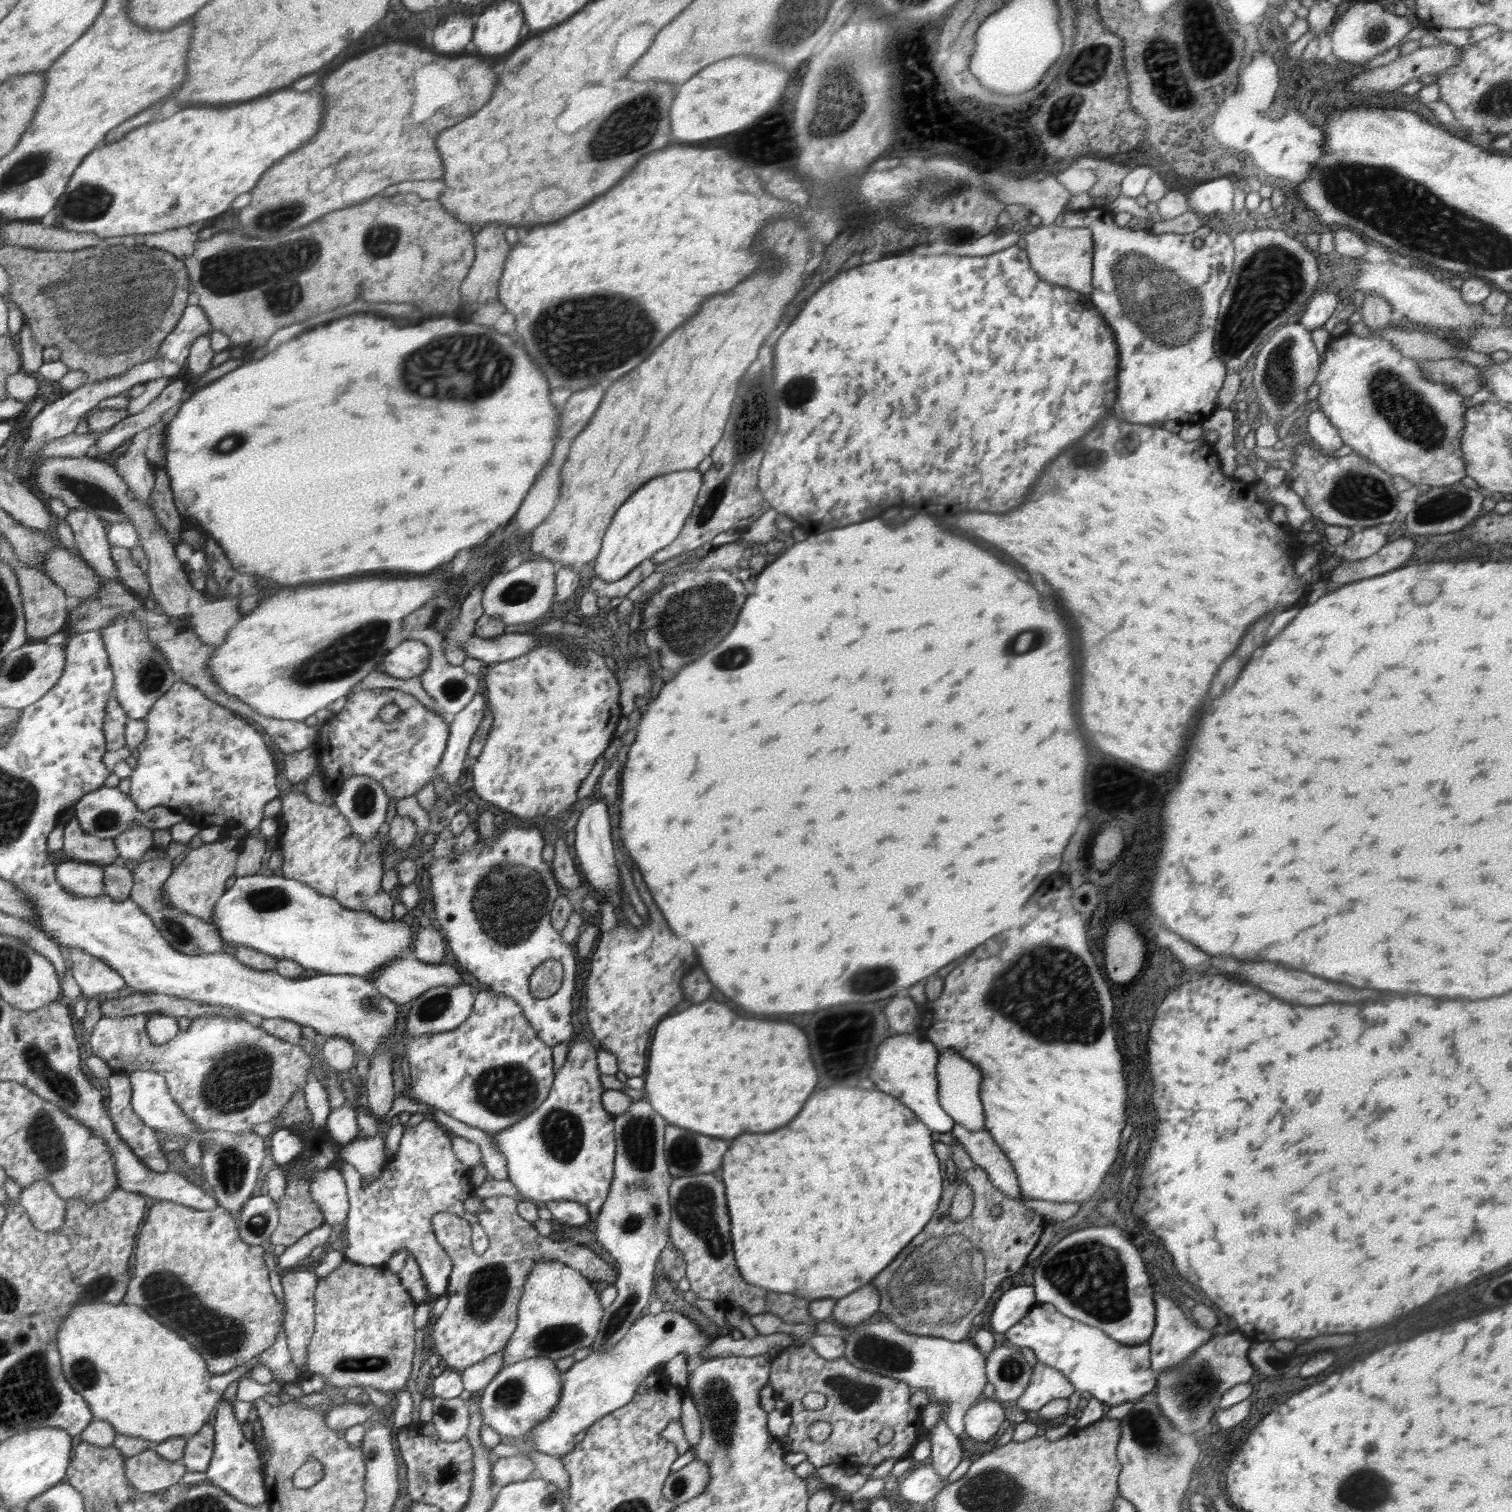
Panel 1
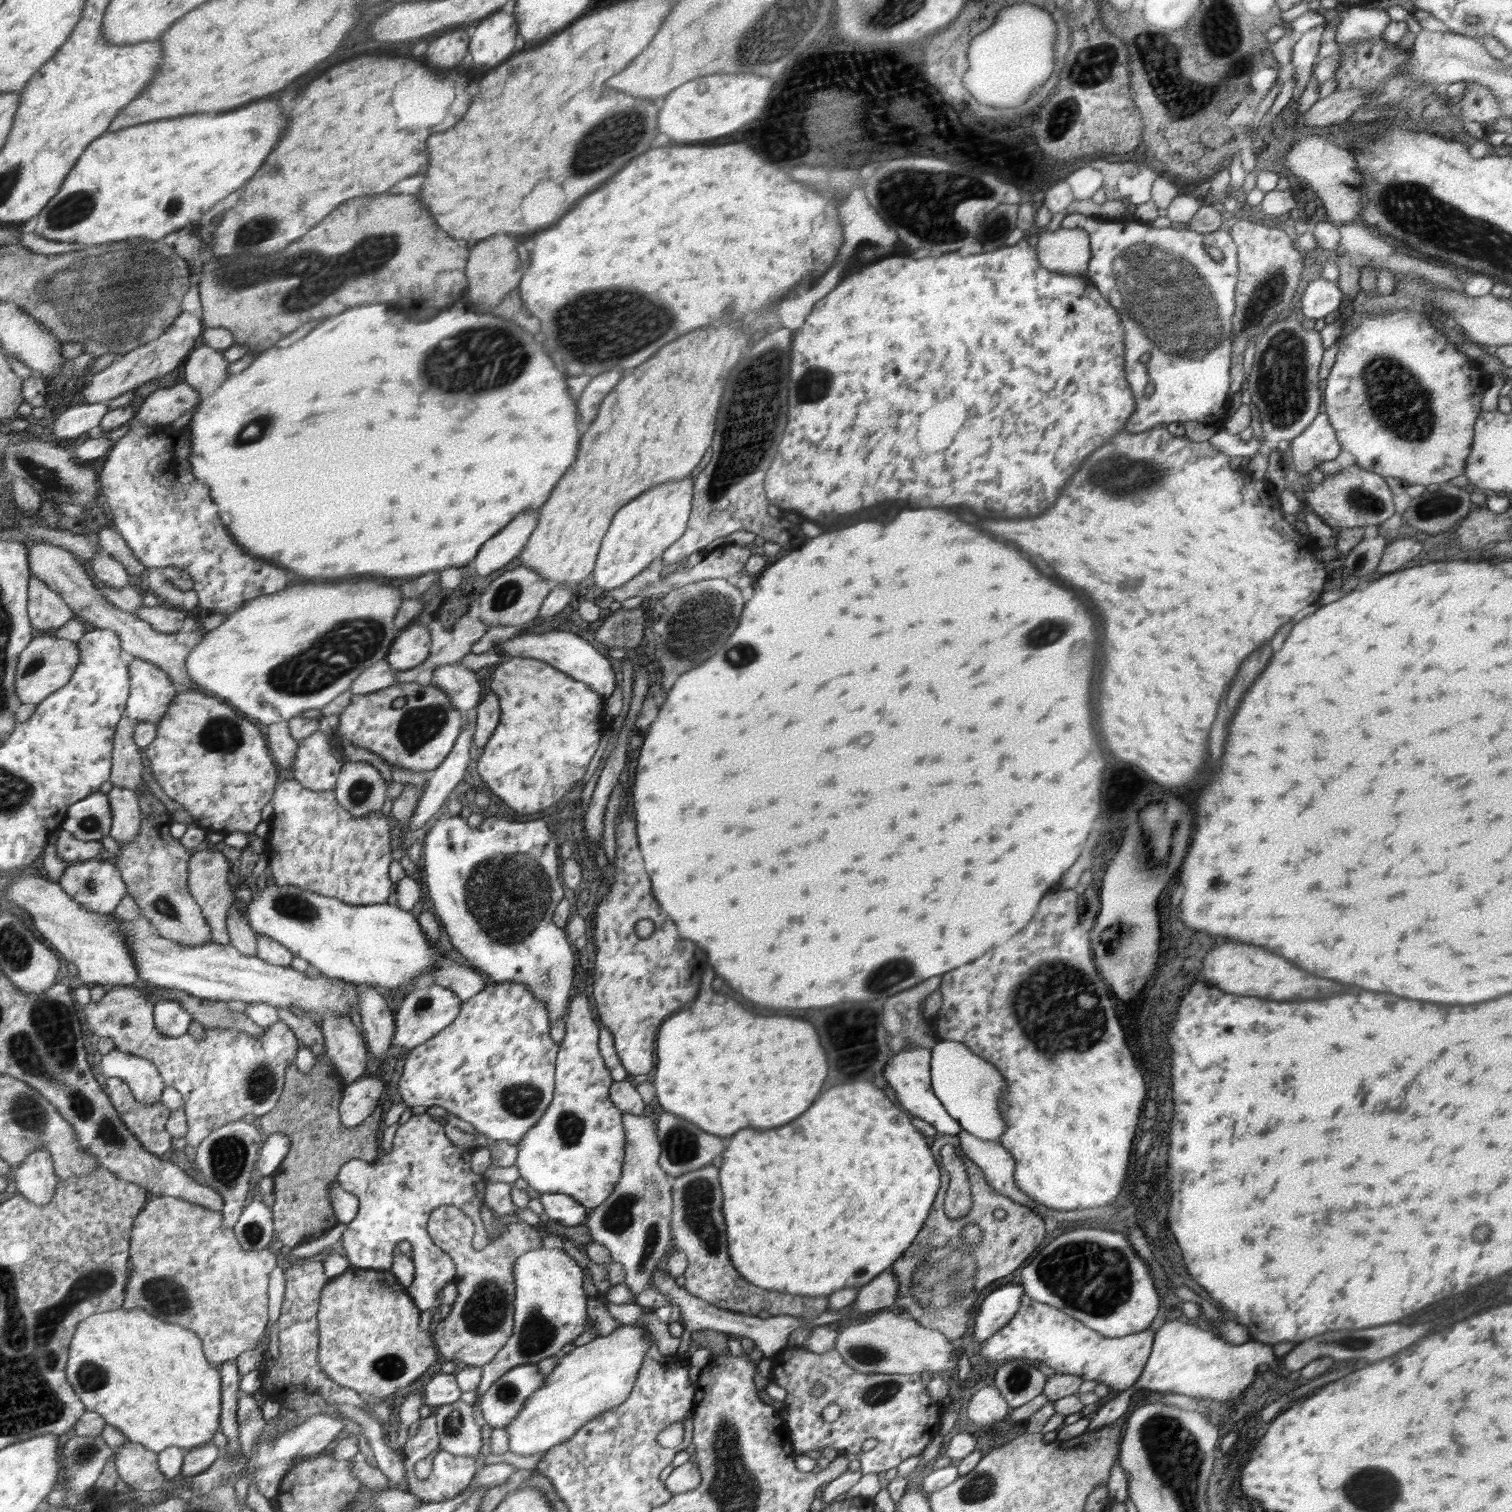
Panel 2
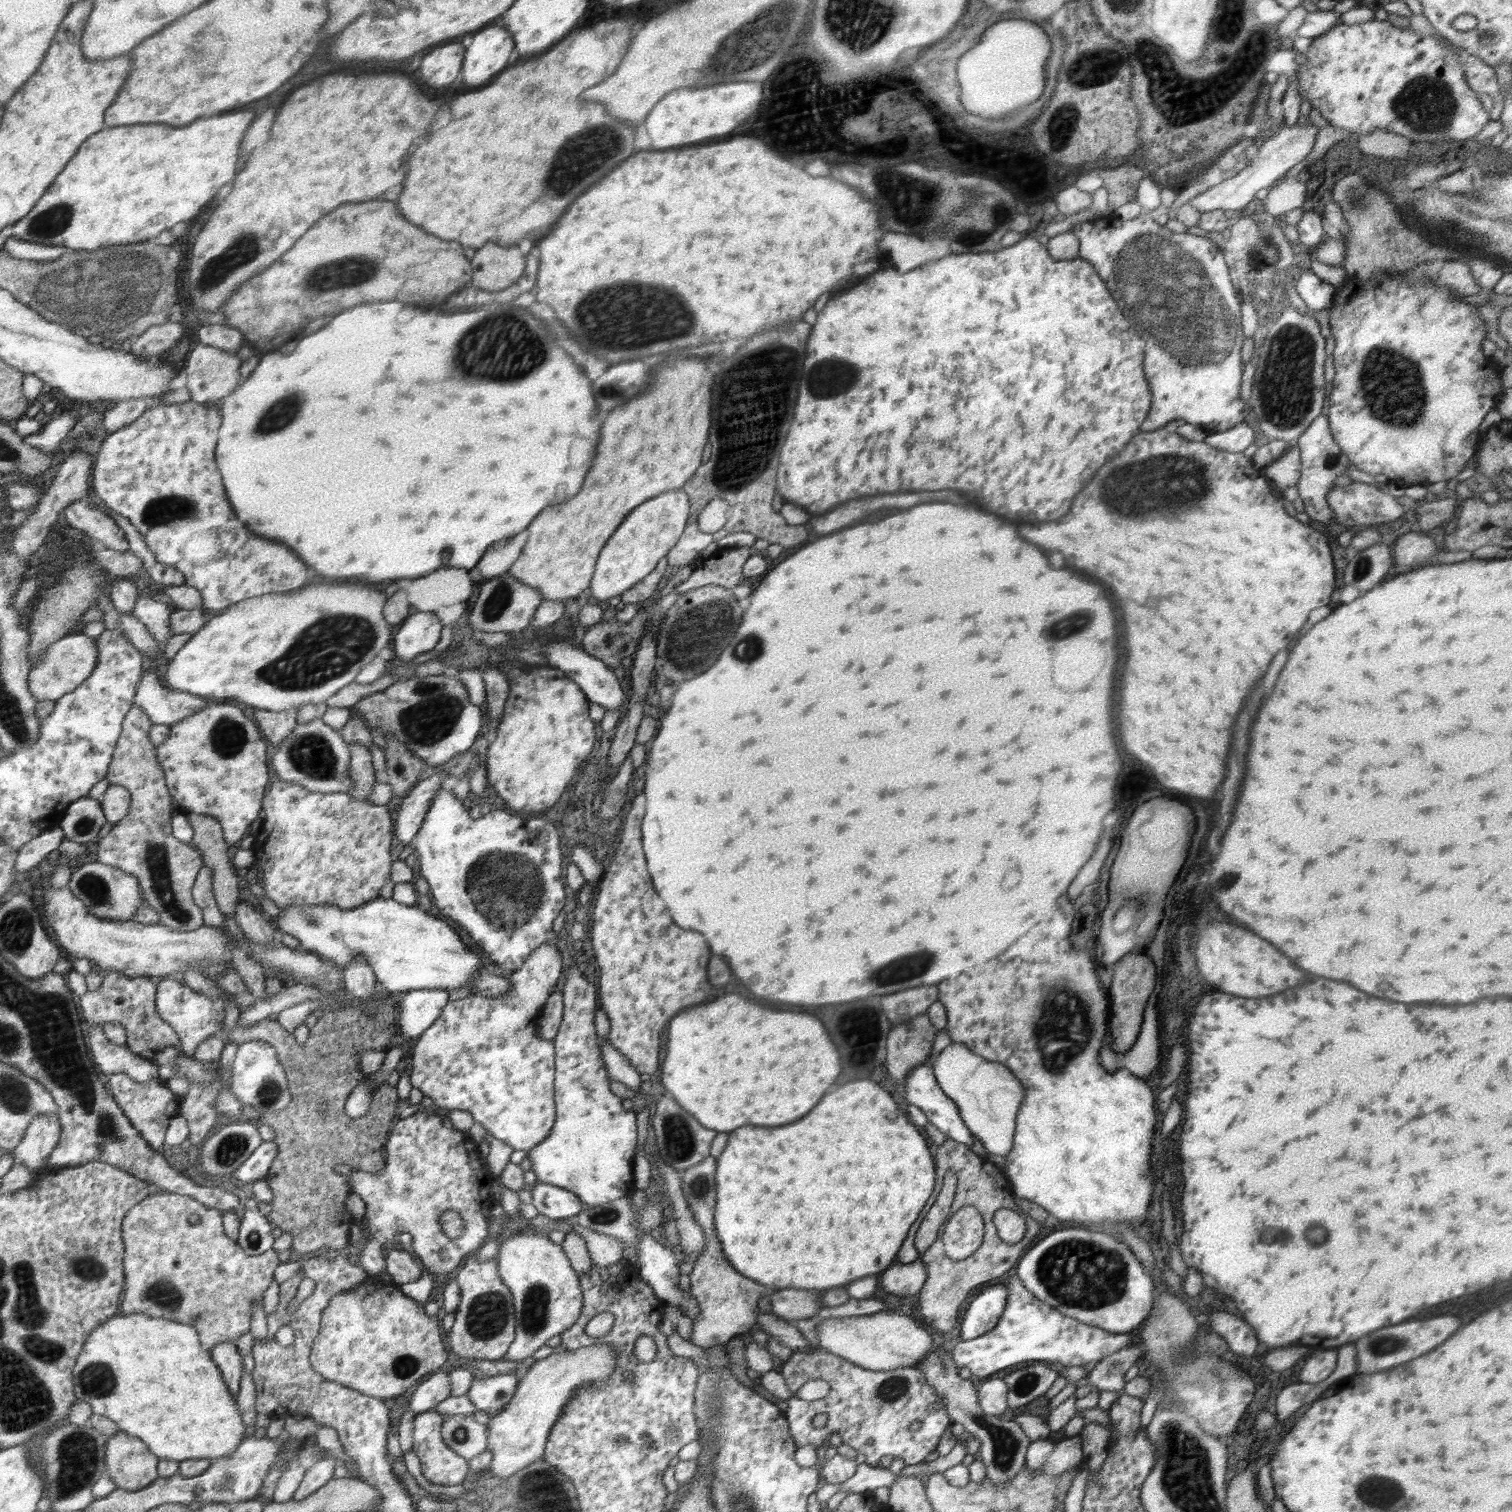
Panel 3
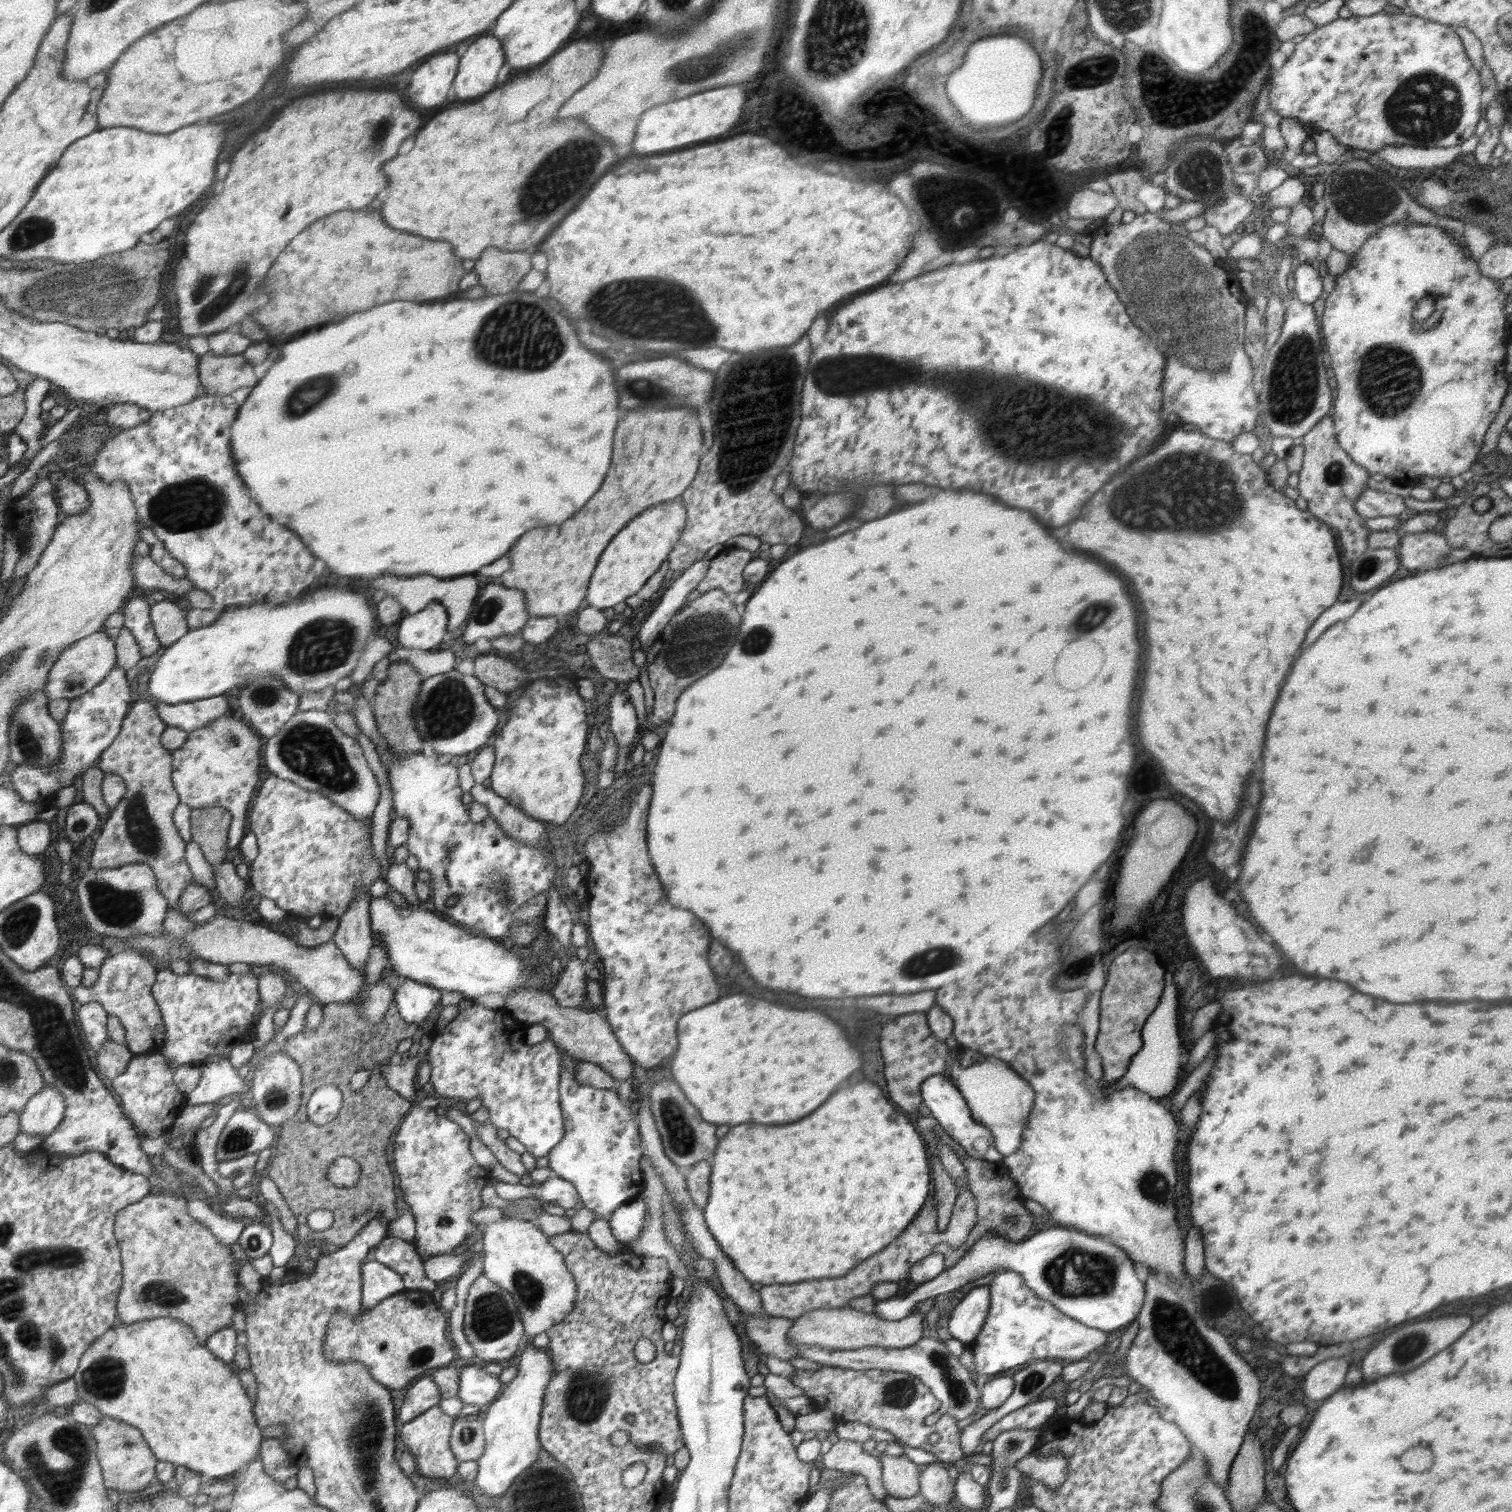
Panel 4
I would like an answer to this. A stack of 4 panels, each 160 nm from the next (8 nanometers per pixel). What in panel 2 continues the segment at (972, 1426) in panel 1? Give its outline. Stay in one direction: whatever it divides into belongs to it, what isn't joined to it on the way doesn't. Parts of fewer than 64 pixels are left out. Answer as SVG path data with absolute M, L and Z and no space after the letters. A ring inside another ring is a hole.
M988 1385L972 1395L966 1412L967 1418L976 1427L986 1427L1004 1421L1010 1408L998 1387Z

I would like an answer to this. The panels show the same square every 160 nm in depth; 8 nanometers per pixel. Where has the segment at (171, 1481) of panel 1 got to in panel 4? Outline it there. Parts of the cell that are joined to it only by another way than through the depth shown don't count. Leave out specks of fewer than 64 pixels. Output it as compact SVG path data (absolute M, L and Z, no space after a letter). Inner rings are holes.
M105 1414L96 1427L92 1427L98 1448L99 1466L103 1467L104 1483L108 1489L118 1491L121 1495L142 1491L157 1482L156 1470L161 1462L144 1441L143 1432L122 1421L116 1421Z

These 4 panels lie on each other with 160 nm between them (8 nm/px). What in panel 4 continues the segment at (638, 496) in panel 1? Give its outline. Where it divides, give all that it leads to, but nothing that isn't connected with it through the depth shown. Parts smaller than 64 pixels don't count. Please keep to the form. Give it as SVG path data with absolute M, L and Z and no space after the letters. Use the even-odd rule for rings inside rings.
M681 497L674 501L656 505L656 510L648 510L648 514L640 513L640 518L628 526L628 530L620 531L620 538L604 549L604 558L600 566L596 565L592 574L592 590L588 592L586 606L597 609L610 608L619 602L626 602L630 596L638 594L646 581L668 558L669 552L678 544L686 523L686 509Z

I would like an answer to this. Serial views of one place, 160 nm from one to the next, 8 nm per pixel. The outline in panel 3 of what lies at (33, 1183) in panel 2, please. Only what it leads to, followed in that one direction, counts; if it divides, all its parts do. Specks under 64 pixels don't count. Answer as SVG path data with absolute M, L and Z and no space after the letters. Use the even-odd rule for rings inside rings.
M41 1114L40 1117L36 1117L24 1133L23 1140L15 1148L15 1160L27 1166L28 1170L35 1170L39 1166L47 1168L52 1151L59 1144L62 1130L62 1120L58 1114Z

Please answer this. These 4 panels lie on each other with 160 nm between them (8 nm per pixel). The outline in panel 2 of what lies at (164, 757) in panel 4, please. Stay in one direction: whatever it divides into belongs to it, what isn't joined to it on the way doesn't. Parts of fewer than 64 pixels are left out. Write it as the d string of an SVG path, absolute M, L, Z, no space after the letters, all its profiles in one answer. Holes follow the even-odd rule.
M125 715L118 724L118 732L115 733L115 750L113 752L113 765L111 782L113 786L128 787L139 794L136 790L142 786L142 758L138 754L134 734L136 730L135 719ZM149 790L142 791L144 796L138 797L143 815L139 833L132 841L120 842L122 851L116 856L115 865L126 883L128 896L137 902L140 912L153 924L158 935L180 945L204 945L211 940L211 927L188 889L189 866L194 852L185 849L179 838L168 834L173 820Z

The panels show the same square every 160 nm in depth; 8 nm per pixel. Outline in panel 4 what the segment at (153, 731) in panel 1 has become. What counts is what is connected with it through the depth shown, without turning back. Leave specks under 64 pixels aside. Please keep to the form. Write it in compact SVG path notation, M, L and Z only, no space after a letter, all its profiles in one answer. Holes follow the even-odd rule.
M232 713L220 717L210 725L203 726L189 732L190 738L184 746L180 746L173 753L173 782L175 790L179 793L183 804L192 809L206 807L222 807L231 814L231 823L227 834L227 845L229 848L238 846L243 841L244 828L246 828L246 806L252 802L254 790L258 786L260 778L260 742L258 736L242 724L241 719L234 719Z

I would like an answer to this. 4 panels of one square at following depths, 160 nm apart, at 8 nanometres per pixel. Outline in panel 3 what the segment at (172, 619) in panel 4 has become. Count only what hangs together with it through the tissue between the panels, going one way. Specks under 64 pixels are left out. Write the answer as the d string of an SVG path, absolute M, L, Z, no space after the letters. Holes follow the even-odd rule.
M138 598L134 606L134 616L143 622L152 636L162 642L166 642L174 634L171 634L171 615L174 610L166 606L164 602L154 602L151 598Z

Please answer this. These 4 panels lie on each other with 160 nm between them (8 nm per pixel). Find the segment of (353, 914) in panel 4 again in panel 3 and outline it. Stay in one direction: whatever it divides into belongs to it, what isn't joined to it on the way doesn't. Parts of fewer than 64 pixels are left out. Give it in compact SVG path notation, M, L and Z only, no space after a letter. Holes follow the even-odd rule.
M356 959L348 965L348 969L344 973L344 980L346 994L352 994L358 1001L370 1002L376 988L375 974L371 964L366 963L364 959Z

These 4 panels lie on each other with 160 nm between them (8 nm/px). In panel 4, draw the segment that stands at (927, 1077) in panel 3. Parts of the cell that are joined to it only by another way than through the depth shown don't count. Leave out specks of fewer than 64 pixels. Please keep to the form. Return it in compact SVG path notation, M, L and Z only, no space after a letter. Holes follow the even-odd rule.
M940 1073L936 1076L926 1078L920 1085L922 1102L924 1106L930 1110L930 1114L934 1117L944 1132L958 1142L967 1154L972 1158L984 1159L990 1162L1002 1161L1005 1157L994 1148L994 1137L988 1128L982 1126L978 1122L974 1122L971 1117L970 1109L954 1084L954 1080L948 1080L944 1074Z

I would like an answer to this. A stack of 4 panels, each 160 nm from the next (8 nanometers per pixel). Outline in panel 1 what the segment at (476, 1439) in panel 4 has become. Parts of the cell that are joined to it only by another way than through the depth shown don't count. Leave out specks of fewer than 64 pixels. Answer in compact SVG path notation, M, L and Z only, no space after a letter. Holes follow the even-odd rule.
M429 1396L433 1404L432 1424L437 1436L444 1442L458 1442L467 1436L469 1426L469 1408L466 1401L456 1397L445 1399Z

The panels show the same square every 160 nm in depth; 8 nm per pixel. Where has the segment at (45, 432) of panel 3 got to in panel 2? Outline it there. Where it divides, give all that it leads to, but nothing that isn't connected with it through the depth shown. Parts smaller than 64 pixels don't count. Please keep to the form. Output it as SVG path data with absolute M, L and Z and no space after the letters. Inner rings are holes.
M107 401L72 405L61 413L52 425L57 439L71 439L90 428L98 426L102 417L109 411Z

